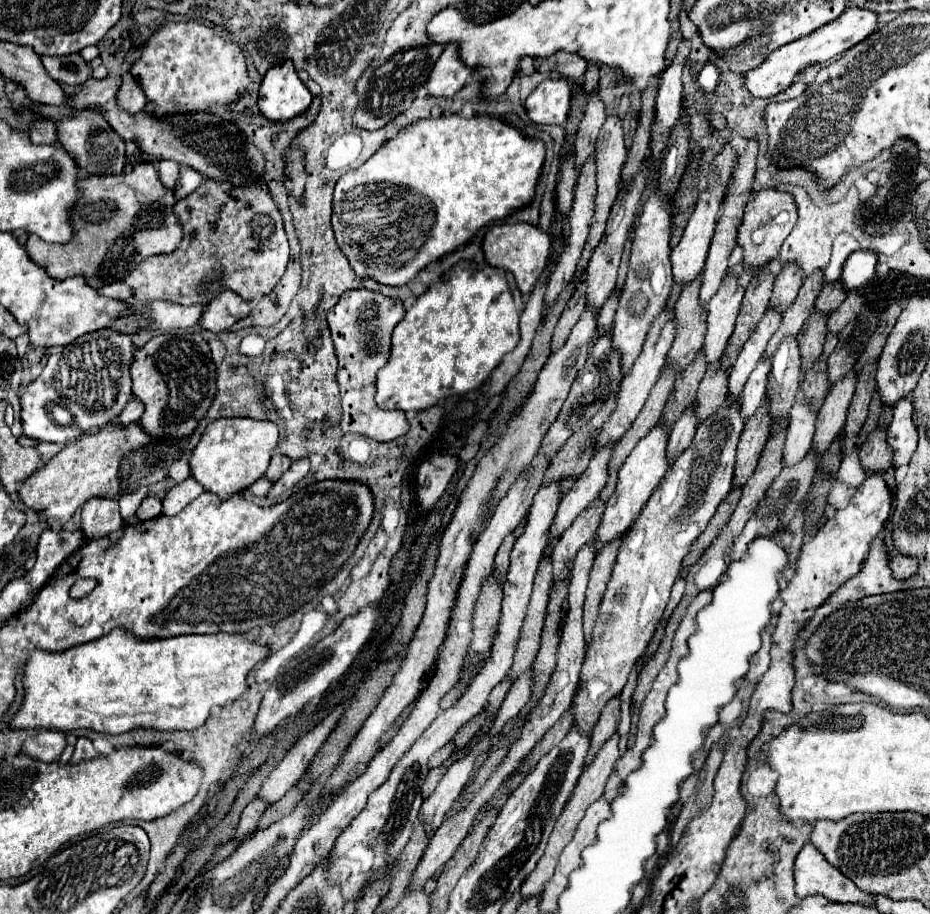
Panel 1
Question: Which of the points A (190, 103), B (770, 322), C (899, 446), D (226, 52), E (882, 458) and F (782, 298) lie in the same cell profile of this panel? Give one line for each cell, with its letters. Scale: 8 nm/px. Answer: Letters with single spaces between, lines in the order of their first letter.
A D
B
C
E
F

